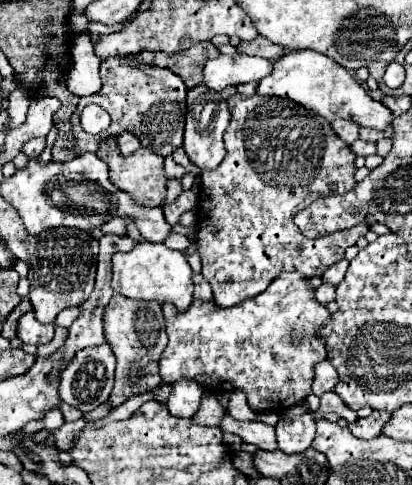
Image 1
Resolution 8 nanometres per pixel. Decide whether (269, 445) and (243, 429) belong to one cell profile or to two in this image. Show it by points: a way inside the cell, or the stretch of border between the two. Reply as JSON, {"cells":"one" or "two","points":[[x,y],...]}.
{"cells":"one","points":[[256,439]]}

